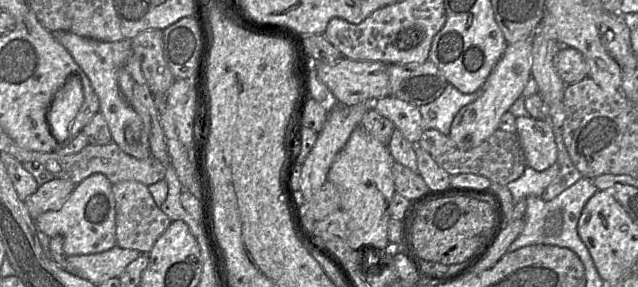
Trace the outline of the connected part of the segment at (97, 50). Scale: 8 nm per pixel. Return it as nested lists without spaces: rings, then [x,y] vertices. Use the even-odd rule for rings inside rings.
[[[69,31],[52,32],[55,39],[70,53],[76,64],[88,77],[91,86],[99,99],[99,112],[105,118],[112,141],[115,142],[125,153],[137,158],[146,159],[152,156],[148,134],[144,130],[141,132],[141,140],[137,141],[131,137],[133,142],[129,142],[126,138],[126,130],[131,129],[131,125],[139,116],[131,105],[125,100],[121,94],[118,85],[118,72],[120,68],[127,62],[132,54],[130,40],[121,40],[115,42],[106,42],[94,38],[83,37]]]

